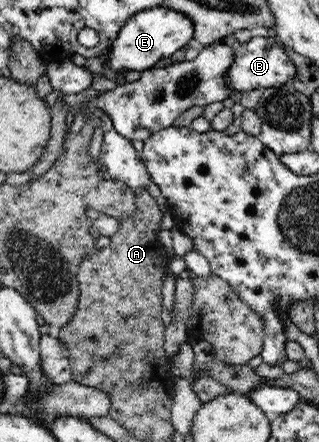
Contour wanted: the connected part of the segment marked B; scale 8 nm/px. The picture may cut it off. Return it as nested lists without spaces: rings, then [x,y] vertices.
[[[256,32],[246,42],[235,44],[234,60],[226,73],[227,84],[234,91],[244,92],[257,88],[265,89],[292,82],[298,72],[296,65],[275,40],[276,36],[273,34]]]

